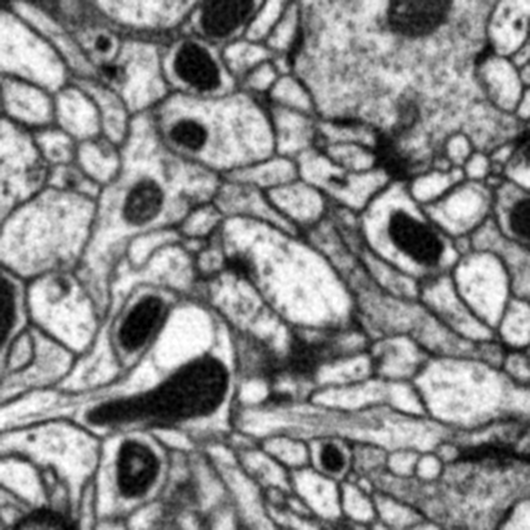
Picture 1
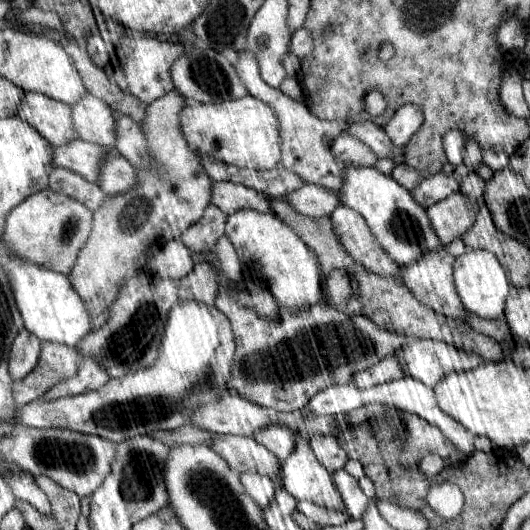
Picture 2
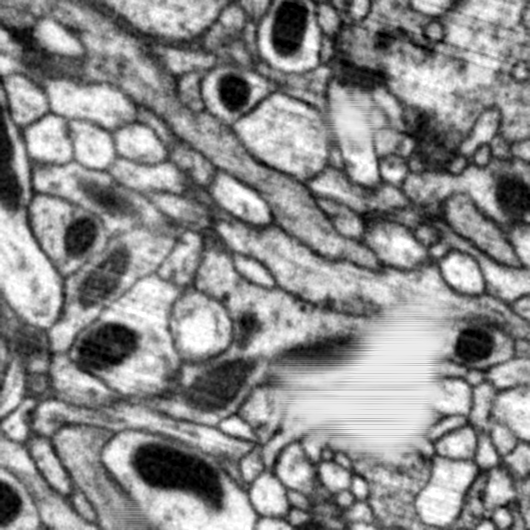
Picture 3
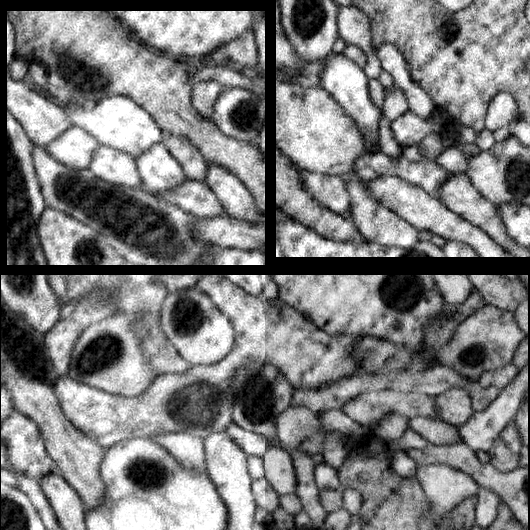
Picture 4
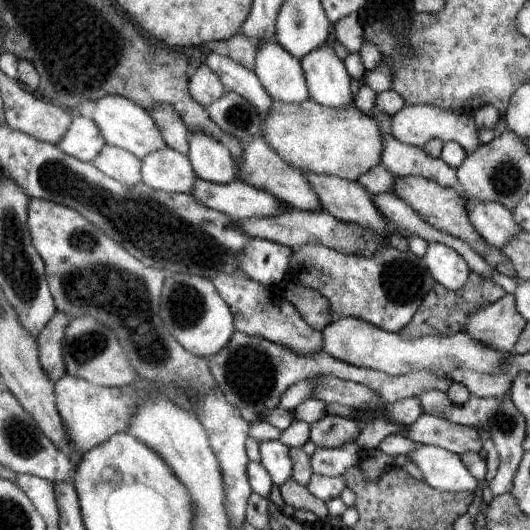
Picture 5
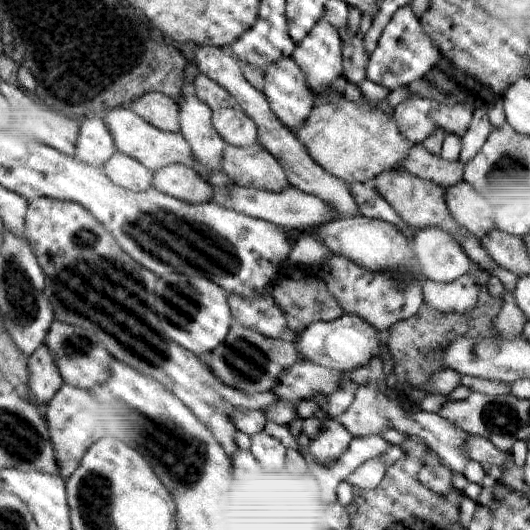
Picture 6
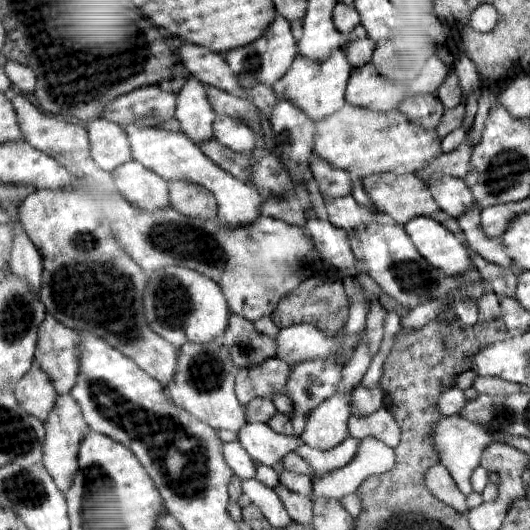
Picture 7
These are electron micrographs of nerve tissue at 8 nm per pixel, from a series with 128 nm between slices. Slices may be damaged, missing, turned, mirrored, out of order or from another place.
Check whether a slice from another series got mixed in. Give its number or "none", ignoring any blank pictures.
none

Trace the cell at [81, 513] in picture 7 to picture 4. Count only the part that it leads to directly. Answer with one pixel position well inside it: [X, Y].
[152, 507]

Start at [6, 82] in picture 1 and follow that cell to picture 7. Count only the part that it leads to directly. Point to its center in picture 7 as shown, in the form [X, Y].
[144, 189]

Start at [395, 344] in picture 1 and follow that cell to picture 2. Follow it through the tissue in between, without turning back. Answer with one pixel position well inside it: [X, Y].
[428, 361]

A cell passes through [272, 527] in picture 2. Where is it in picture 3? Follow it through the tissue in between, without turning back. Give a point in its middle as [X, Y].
[267, 493]

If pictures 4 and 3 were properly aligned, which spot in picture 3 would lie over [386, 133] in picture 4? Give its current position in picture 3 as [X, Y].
[375, 141]

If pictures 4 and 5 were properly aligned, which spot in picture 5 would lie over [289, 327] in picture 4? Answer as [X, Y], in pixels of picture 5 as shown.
[291, 317]

